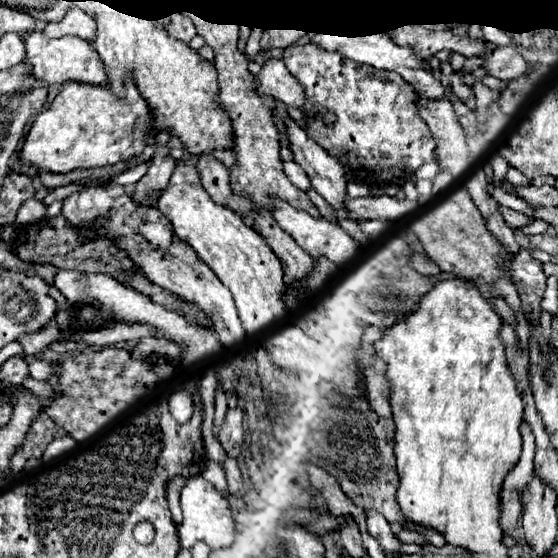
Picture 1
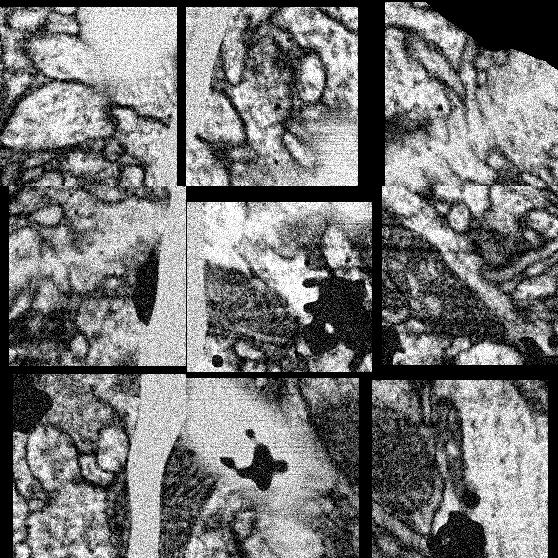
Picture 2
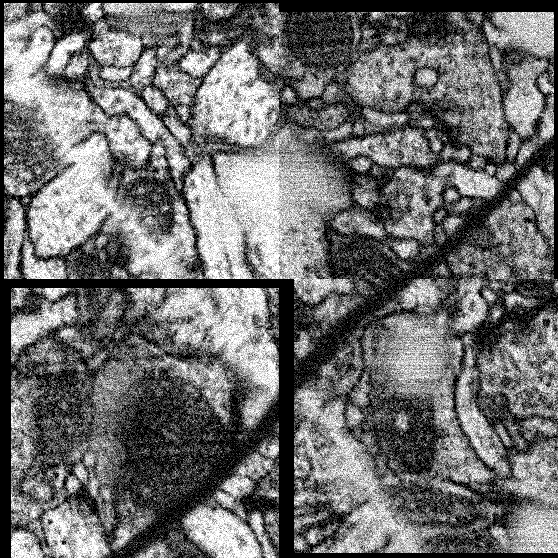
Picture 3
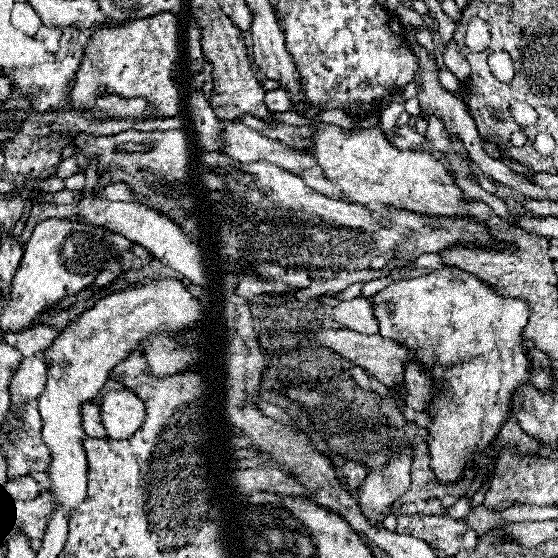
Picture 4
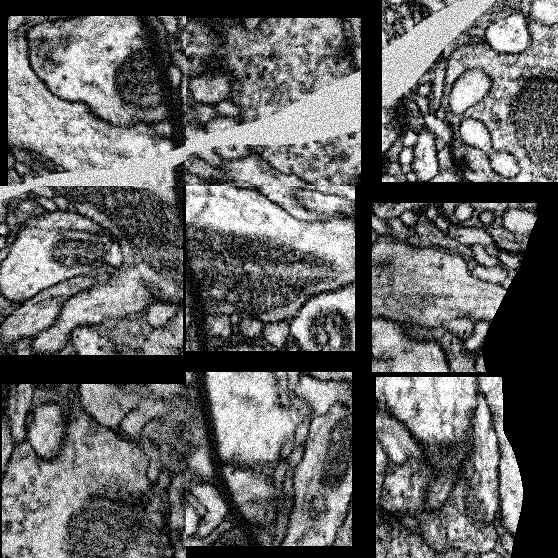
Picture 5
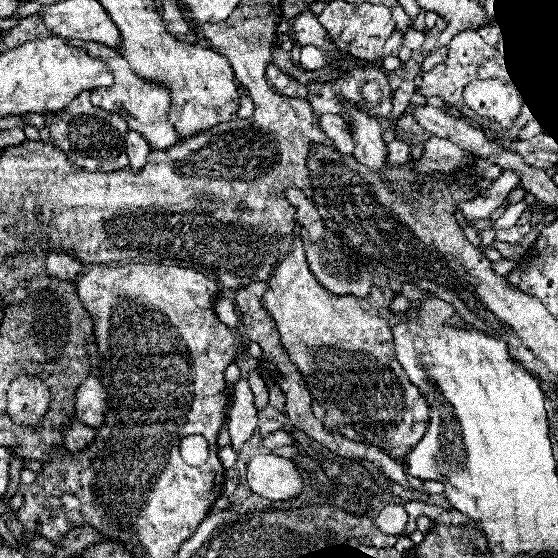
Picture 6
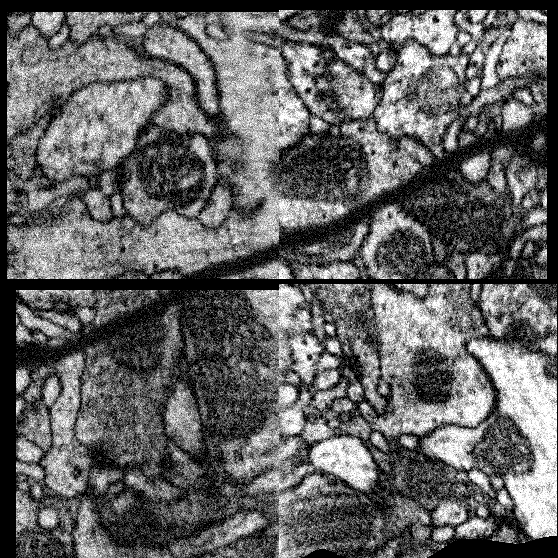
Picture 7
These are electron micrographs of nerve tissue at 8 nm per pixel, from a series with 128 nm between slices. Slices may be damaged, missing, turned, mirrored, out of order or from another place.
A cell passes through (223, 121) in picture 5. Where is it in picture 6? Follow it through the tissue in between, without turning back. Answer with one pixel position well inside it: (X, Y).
(287, 86)

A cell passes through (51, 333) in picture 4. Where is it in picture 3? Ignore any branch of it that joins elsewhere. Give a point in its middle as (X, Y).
(187, 341)

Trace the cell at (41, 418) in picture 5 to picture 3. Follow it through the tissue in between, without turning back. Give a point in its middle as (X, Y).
(226, 540)

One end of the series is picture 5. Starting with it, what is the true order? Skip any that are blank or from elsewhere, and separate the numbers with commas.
5, 4, 1, 2, 6, 7, 3

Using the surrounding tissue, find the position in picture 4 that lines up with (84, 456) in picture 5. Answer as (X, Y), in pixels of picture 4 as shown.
(155, 414)

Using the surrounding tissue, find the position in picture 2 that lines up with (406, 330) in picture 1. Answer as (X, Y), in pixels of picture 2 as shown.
(474, 336)

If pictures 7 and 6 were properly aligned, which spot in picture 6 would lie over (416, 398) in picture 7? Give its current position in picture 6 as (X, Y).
(354, 418)

